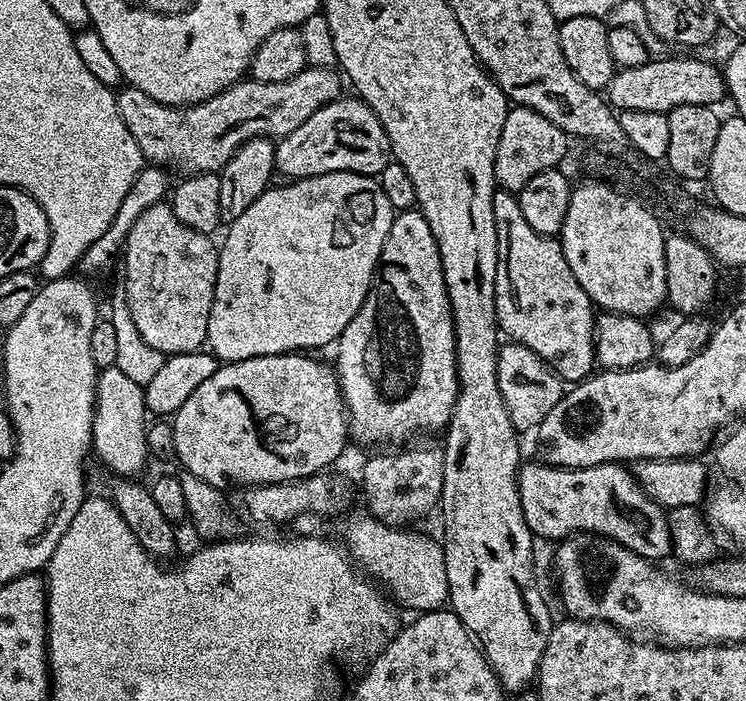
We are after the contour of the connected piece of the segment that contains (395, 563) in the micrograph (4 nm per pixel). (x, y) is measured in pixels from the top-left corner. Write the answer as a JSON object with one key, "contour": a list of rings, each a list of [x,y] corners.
{"contour":[[[365,516],[349,524],[344,544],[353,563],[387,589],[397,605],[418,614],[439,611],[448,599],[444,547],[437,539],[408,531]]]}

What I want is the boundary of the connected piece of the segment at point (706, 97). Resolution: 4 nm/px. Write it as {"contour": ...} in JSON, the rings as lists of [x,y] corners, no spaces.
{"contour":[[[686,54],[675,60],[668,56],[665,60],[648,59],[642,66],[621,68],[612,75],[606,89],[606,99],[613,109],[654,110],[665,114],[678,106],[716,106],[720,99],[725,99],[726,85],[724,73],[708,60],[694,60]]]}

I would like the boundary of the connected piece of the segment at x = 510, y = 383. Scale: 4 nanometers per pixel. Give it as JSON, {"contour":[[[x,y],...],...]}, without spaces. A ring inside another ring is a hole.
{"contour":[[[504,342],[496,349],[496,373],[498,374],[498,390],[502,394],[502,402],[506,402],[506,414],[510,414],[510,422],[517,433],[535,433],[536,429],[558,406],[560,397],[566,388],[556,371],[548,365],[538,354],[526,350],[526,346]]]}

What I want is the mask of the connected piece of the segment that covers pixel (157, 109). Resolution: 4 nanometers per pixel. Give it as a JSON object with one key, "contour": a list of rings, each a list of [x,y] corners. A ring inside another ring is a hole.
{"contour":[[[309,66],[303,72],[294,74],[294,78],[286,78],[286,82],[258,82],[245,78],[226,91],[203,100],[201,104],[188,104],[185,108],[163,104],[150,98],[142,90],[124,86],[116,92],[116,105],[122,122],[126,122],[126,130],[130,130],[134,142],[138,142],[138,150],[142,150],[149,165],[163,166],[168,170],[177,168],[180,174],[219,173],[220,169],[226,166],[226,162],[230,162],[230,158],[248,140],[259,136],[279,138],[290,134],[290,130],[298,130],[298,126],[302,126],[302,122],[306,122],[306,118],[310,118],[314,110],[341,99],[340,80],[342,84],[339,71]]]}

